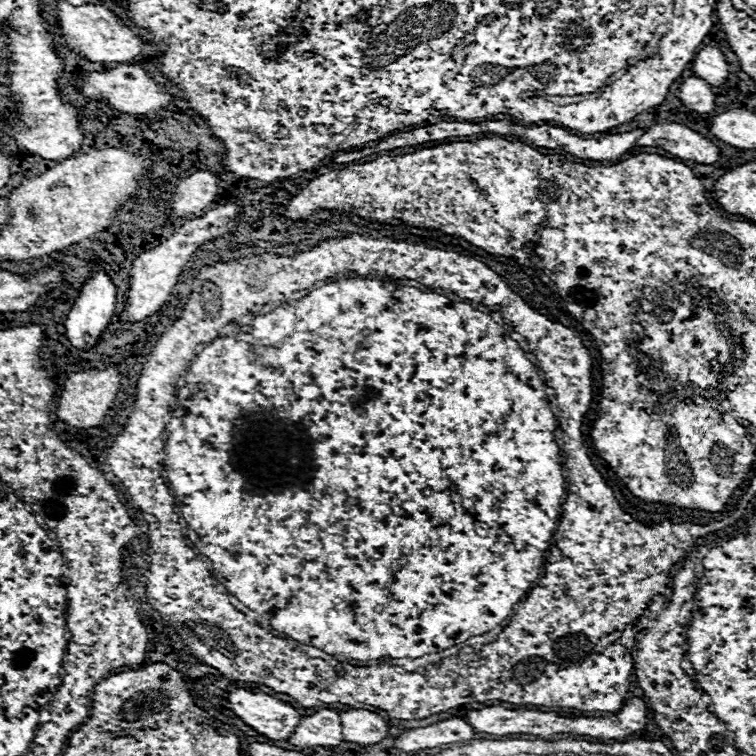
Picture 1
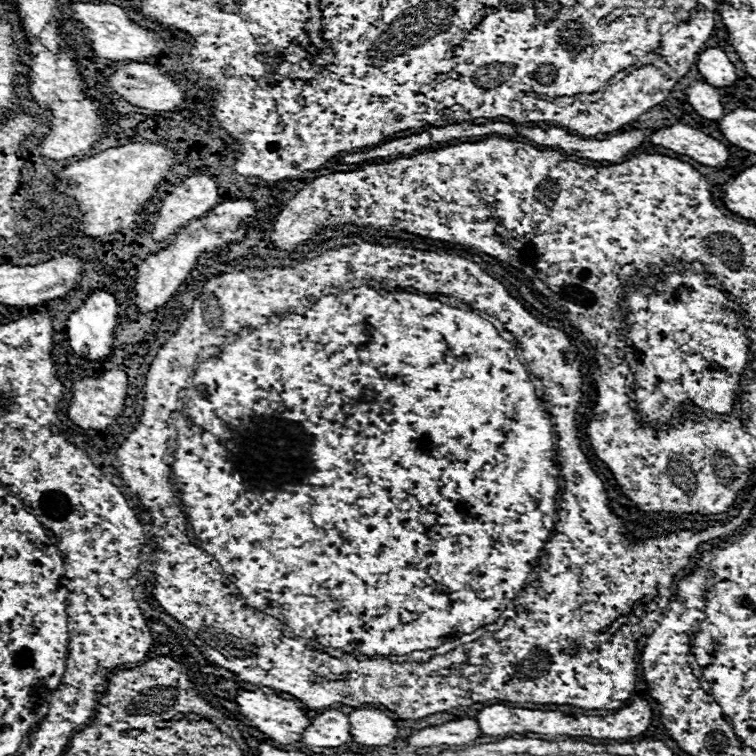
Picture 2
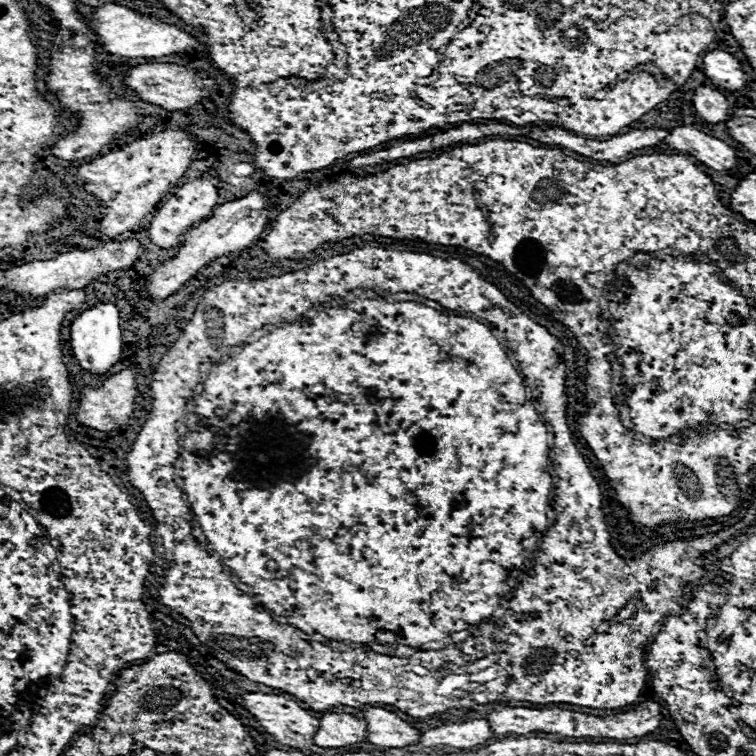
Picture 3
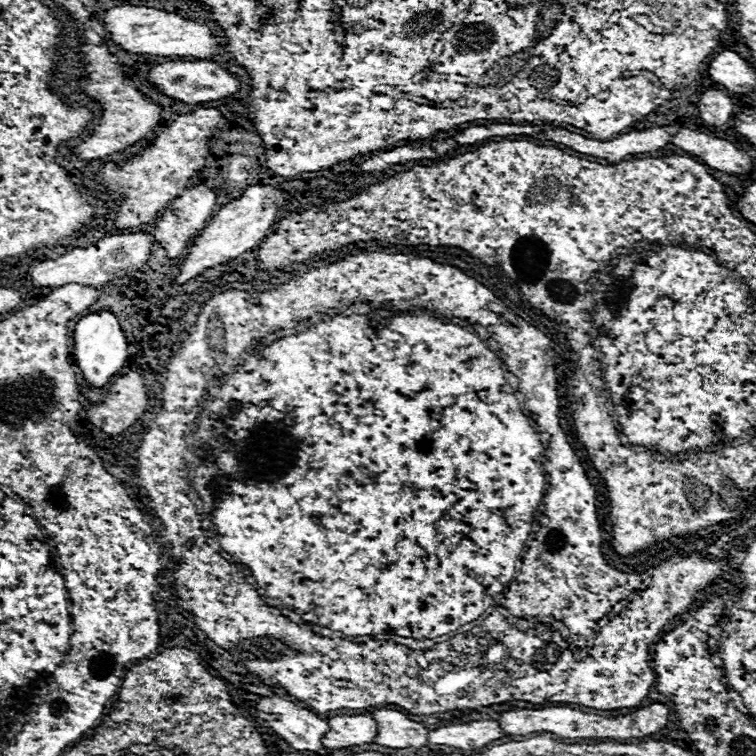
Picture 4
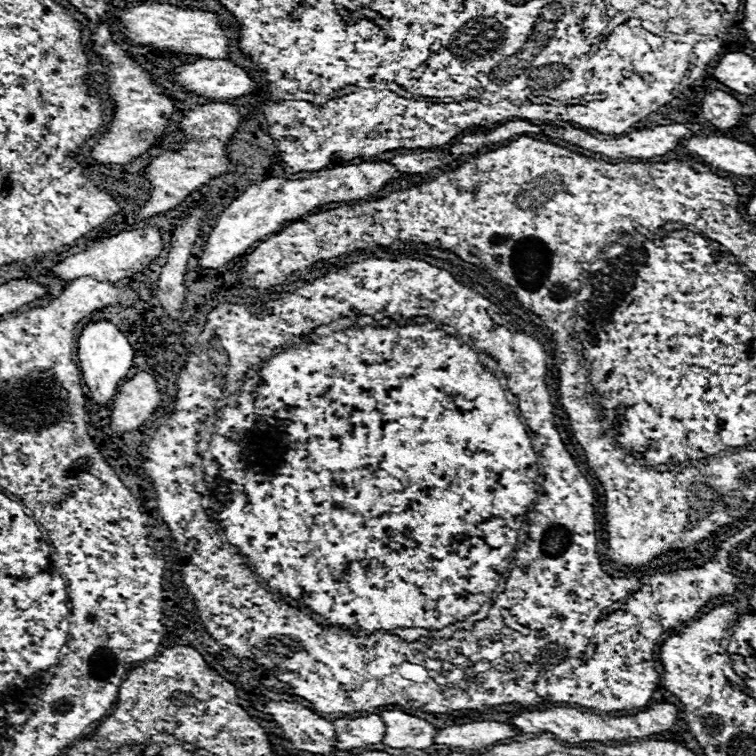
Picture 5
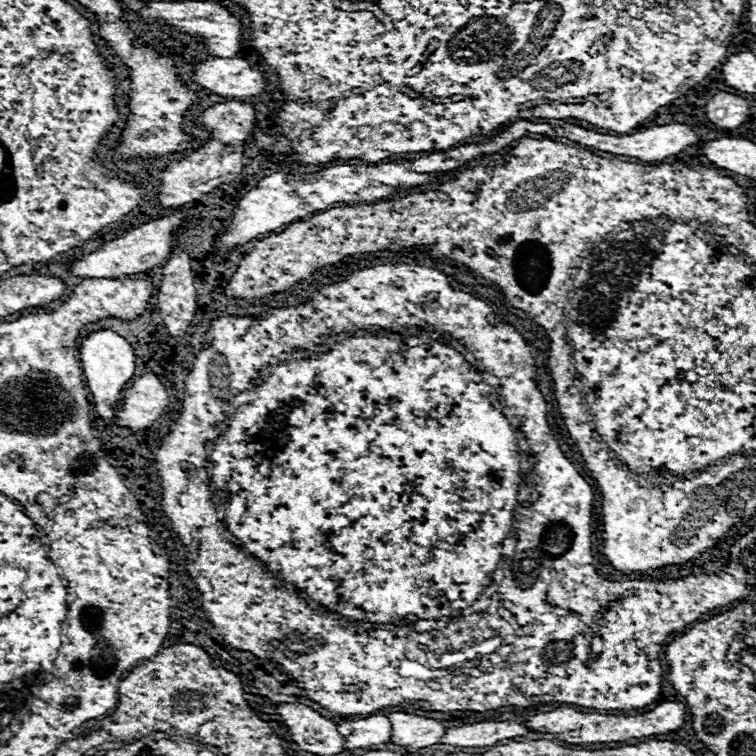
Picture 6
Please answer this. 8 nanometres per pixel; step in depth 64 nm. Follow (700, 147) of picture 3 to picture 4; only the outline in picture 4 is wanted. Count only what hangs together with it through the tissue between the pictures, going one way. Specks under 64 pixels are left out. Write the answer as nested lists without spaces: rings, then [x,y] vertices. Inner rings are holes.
[[[684,128],[672,138],[672,144],[692,156],[698,156],[706,166],[728,174],[748,174],[754,168],[754,162],[744,148],[716,136]]]

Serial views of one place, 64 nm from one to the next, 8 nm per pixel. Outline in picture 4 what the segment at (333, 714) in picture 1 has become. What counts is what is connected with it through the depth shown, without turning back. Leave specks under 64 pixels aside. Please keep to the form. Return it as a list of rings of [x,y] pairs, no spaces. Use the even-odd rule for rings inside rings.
[[[370,714],[364,716],[334,716],[328,720],[330,732],[324,736],[324,746],[330,750],[342,750],[350,746],[362,746],[374,742],[378,724]]]

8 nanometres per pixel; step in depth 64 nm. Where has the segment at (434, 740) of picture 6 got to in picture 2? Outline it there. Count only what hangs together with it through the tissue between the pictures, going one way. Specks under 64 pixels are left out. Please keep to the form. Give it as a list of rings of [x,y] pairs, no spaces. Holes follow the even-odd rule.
[[[354,710],[348,714],[352,722],[352,738],[364,746],[388,746],[400,740],[400,728],[396,720],[386,716],[382,710]]]

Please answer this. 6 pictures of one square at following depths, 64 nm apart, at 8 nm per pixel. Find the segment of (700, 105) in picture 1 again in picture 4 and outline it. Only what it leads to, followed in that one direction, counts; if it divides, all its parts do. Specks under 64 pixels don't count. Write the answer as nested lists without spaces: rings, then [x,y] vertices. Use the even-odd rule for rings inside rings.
[[[706,90],[698,100],[700,116],[716,128],[726,126],[734,120],[734,102],[730,96],[726,96],[722,90]]]

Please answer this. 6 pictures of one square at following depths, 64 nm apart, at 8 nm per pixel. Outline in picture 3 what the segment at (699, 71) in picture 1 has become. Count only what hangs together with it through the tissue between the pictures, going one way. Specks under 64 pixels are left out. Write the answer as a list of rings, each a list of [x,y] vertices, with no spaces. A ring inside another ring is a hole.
[[[724,50],[708,52],[702,60],[702,70],[716,86],[722,86],[726,90],[742,90],[750,80],[740,62]]]

